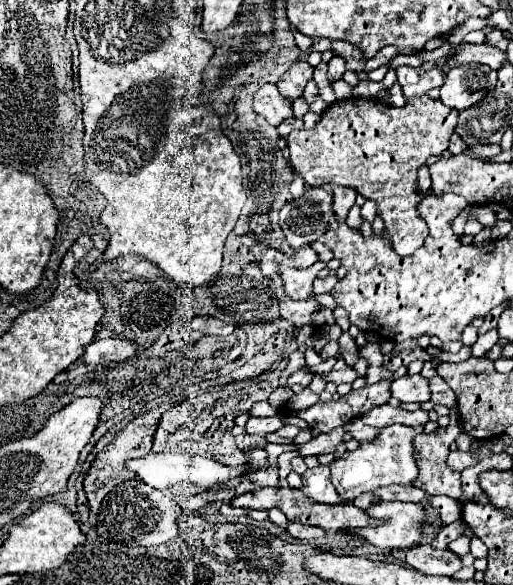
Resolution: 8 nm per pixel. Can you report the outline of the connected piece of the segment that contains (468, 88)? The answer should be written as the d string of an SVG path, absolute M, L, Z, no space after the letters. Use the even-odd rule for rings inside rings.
M459 65L453 67L441 87L441 103L463 111L479 103L491 89L495 89L497 73L487 65Z

